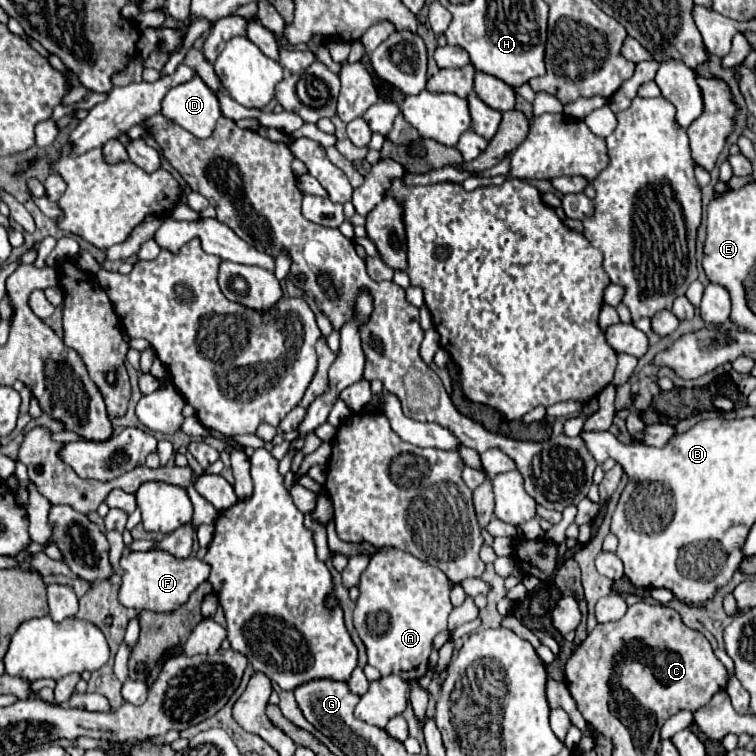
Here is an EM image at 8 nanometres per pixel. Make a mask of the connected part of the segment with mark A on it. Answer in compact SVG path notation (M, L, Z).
M391 548L391 550L379 550L371 556L367 570L361 574L359 590L361 596L353 612L353 622L355 630L359 632L359 638L367 648L369 664L377 668L381 676L399 672L399 676L407 682L425 676L429 666L429 654L433 650L433 638L447 628L447 616L453 610L449 602L449 590L451 590L449 578L437 566L421 562L419 558L403 550Z

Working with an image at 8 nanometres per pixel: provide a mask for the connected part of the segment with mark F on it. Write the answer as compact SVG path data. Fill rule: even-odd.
M129 552L121 558L121 588L119 602L125 608L153 610L153 612L173 612L189 600L189 594L207 580L209 566L195 558L175 558L167 552Z

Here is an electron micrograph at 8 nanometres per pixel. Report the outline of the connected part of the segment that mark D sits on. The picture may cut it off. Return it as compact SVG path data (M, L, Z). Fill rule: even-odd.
M195 76L165 94L161 114L197 138L209 138L221 118L221 108L213 90Z

